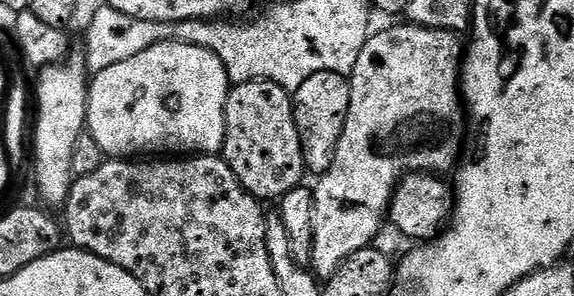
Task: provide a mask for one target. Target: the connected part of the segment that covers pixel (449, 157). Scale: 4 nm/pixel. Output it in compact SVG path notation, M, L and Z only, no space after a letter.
M403 24L392 26L389 30L378 29L369 37L362 52L359 53L358 62L350 77L350 112L346 116L346 128L342 128L342 140L338 140L338 148L334 156L334 164L326 173L319 175L317 186L314 186L314 244L312 245L312 260L310 270L317 279L326 280L334 276L334 272L354 252L373 245L380 234L380 229L386 226L388 206L392 203L392 193L396 186L407 174L434 174L447 175L457 169L460 158L460 145L464 142L464 118L466 122L466 107L462 101L462 46L455 42L453 31L432 30L429 26Z

